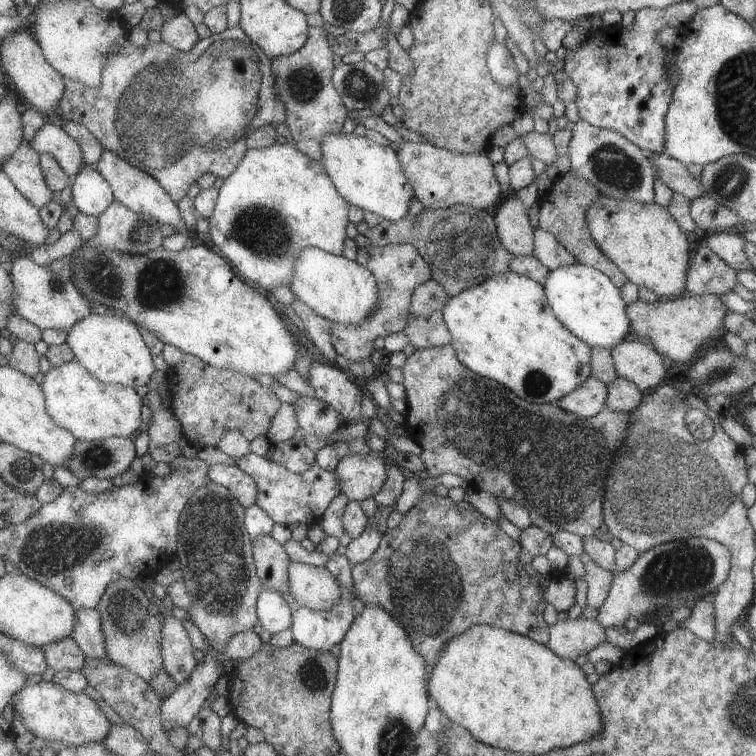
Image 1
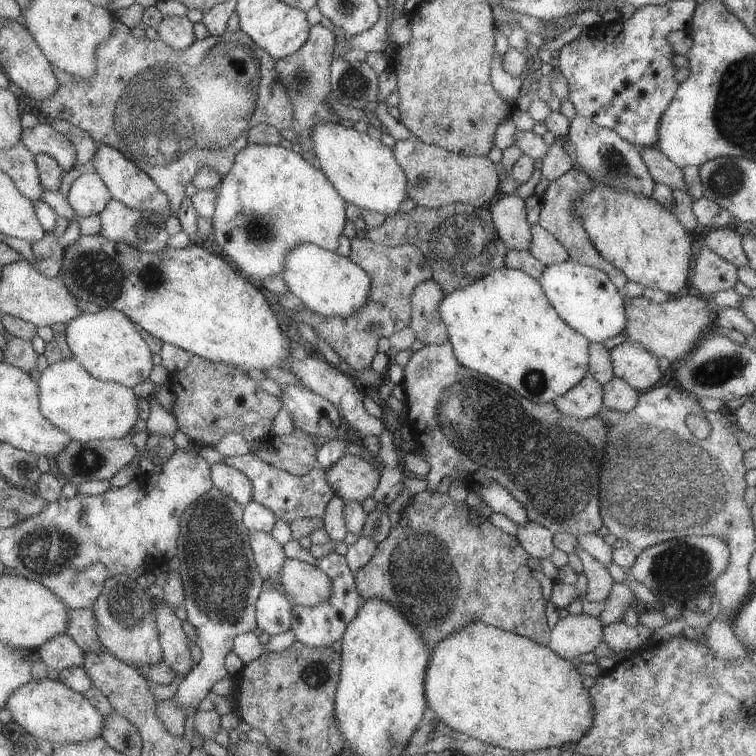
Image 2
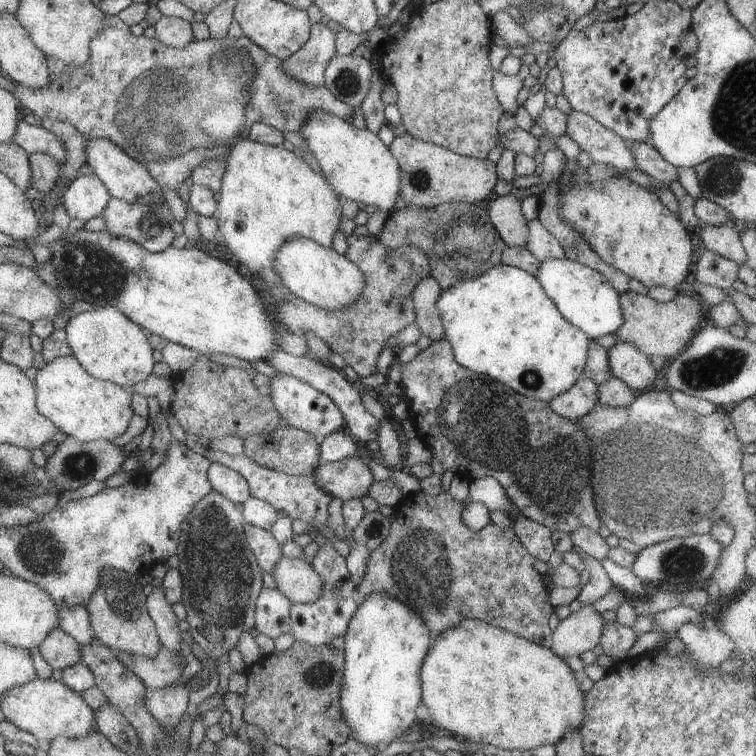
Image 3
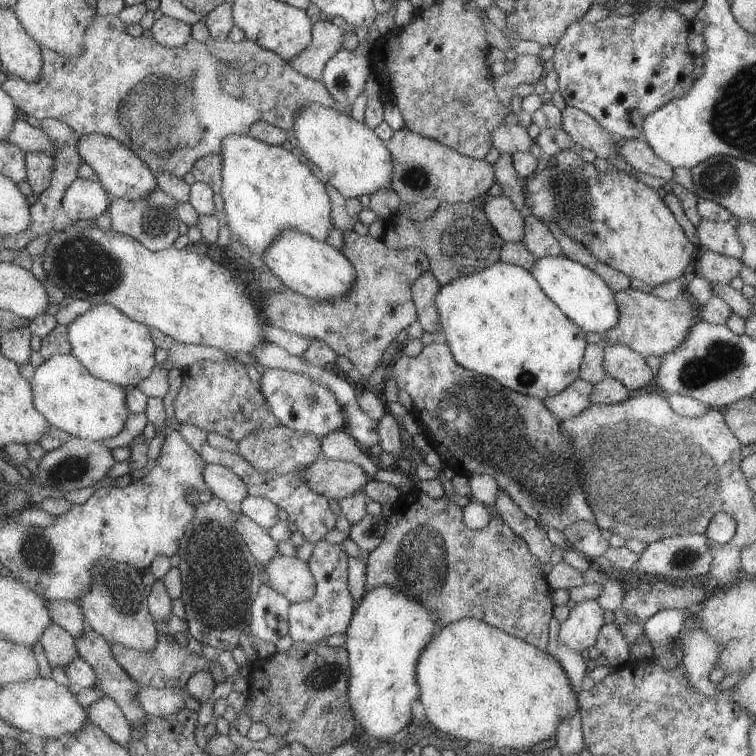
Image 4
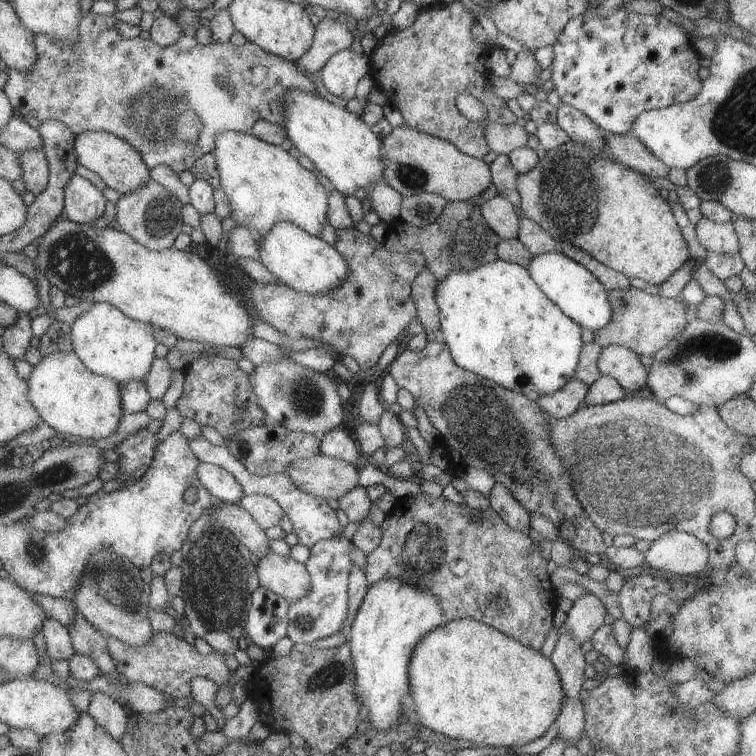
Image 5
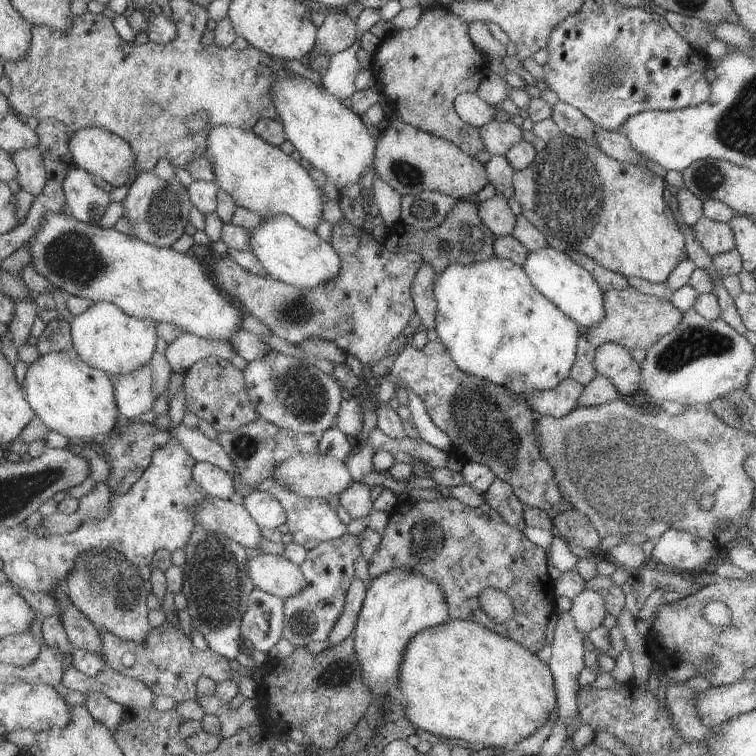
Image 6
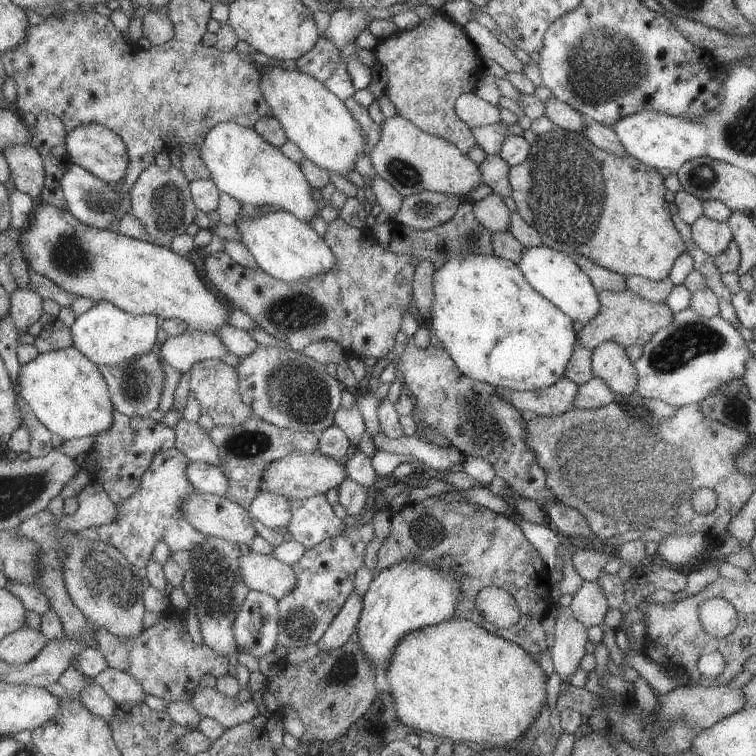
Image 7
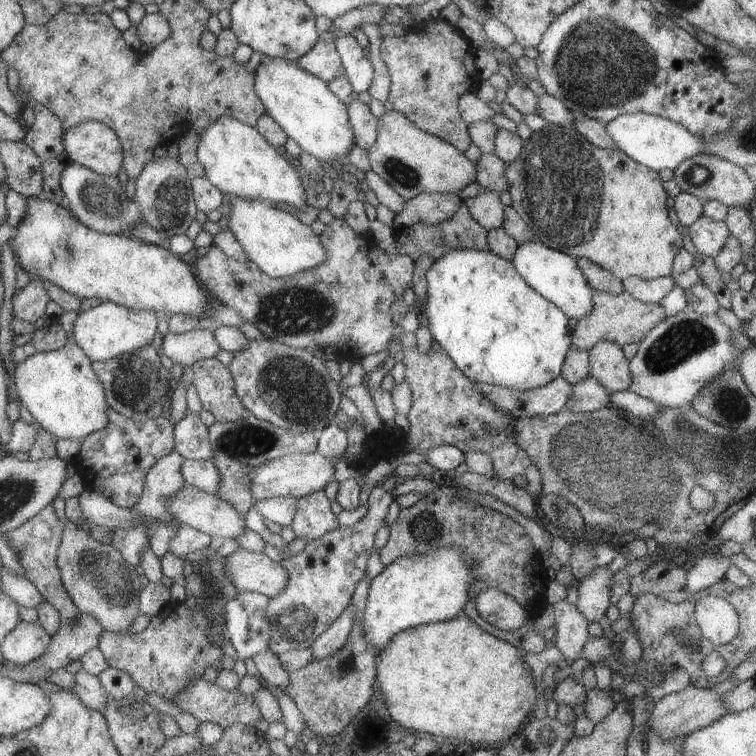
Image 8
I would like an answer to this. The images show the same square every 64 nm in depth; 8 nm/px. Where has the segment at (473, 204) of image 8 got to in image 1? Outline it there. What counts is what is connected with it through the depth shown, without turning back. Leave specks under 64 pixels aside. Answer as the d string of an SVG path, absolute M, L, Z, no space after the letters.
M516 194L500 203L493 216L496 231L503 248L512 256L532 254L533 227L527 211Z

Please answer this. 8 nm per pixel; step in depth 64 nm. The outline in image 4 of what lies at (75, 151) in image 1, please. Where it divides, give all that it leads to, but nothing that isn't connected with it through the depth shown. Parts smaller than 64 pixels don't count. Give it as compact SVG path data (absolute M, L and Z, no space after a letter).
M24 117L15 120L7 139L7 143L16 145L24 154L31 152L51 153L54 150L54 142L40 128L33 128L27 124Z

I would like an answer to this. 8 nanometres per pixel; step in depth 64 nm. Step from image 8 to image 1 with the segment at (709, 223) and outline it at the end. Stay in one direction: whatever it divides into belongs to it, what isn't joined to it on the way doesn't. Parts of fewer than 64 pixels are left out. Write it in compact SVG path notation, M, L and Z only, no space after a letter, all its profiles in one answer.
M740 231L713 232L706 235L703 244L723 262L726 262L735 271L752 270L744 251L744 240Z

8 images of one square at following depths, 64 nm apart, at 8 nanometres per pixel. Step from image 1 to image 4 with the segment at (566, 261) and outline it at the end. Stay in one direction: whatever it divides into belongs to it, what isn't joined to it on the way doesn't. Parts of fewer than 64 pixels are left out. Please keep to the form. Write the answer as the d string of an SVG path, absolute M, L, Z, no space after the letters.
M526 217L524 220L524 236L521 240L527 251L537 260L542 257L562 255L557 240L546 228L546 224L536 217Z

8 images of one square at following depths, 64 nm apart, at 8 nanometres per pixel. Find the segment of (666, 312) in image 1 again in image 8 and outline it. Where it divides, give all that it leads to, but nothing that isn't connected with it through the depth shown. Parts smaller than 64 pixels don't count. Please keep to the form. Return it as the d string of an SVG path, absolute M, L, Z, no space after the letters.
M592 290L591 304L593 304L591 312L579 318L571 332L571 347L577 350L588 351L599 341L615 341L615 344L620 347L629 343L638 343L648 330L666 317L659 303L644 303L635 300L625 291L610 295L606 292Z

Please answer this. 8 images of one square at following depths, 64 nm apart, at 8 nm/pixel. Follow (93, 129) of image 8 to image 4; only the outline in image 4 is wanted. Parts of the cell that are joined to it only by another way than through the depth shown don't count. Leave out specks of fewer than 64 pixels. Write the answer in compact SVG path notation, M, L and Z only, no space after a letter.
M98 133L83 136L77 142L77 151L82 163L93 169L101 187L107 194L113 196L113 199L141 201L147 199L150 192L158 188L154 174L140 158L135 157L135 154L113 138Z

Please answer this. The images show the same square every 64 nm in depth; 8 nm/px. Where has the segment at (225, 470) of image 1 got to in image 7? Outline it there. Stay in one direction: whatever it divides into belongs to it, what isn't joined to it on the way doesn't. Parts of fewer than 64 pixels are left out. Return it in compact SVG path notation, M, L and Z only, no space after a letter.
M189 461L185 468L185 476L195 491L225 497L227 481L220 467L199 461Z

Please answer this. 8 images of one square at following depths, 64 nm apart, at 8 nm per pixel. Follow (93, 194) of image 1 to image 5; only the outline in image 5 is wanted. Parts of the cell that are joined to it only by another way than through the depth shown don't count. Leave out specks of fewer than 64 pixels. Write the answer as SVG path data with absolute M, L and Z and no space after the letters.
M75 173L68 179L62 196L62 212L70 222L88 224L103 215L106 199L102 192Z

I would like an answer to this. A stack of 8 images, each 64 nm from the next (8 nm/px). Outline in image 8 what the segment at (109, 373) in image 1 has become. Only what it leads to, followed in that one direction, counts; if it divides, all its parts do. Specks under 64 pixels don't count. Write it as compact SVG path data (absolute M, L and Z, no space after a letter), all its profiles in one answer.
M101 301L99 305L77 313L72 334L77 346L91 362L105 362L151 344L155 338L157 316L153 310L131 310L111 301Z

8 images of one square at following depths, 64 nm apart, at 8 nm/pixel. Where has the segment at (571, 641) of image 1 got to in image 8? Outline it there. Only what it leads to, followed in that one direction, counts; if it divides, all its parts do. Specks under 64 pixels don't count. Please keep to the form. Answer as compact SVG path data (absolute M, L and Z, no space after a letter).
M607 565L593 568L591 574L585 574L585 578L578 581L578 599L574 606L588 622L596 622L605 614L609 592L615 582L616 572Z

